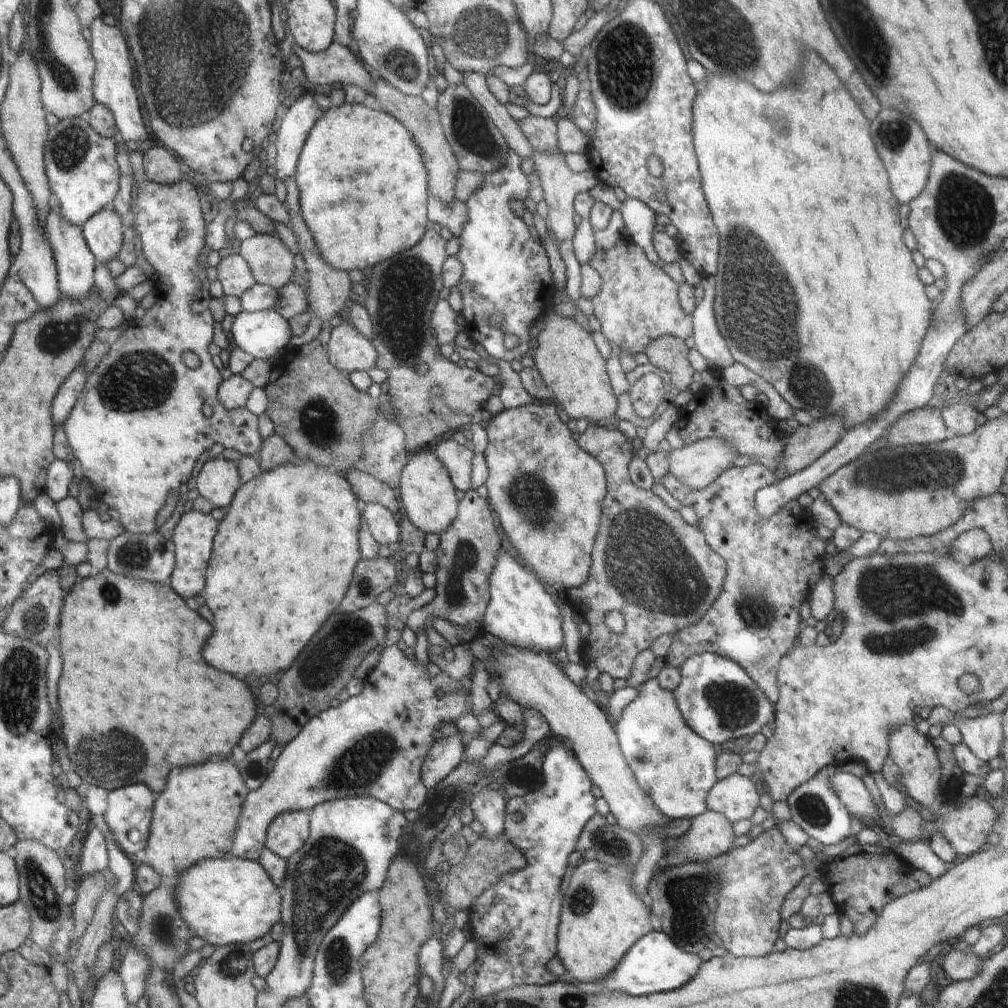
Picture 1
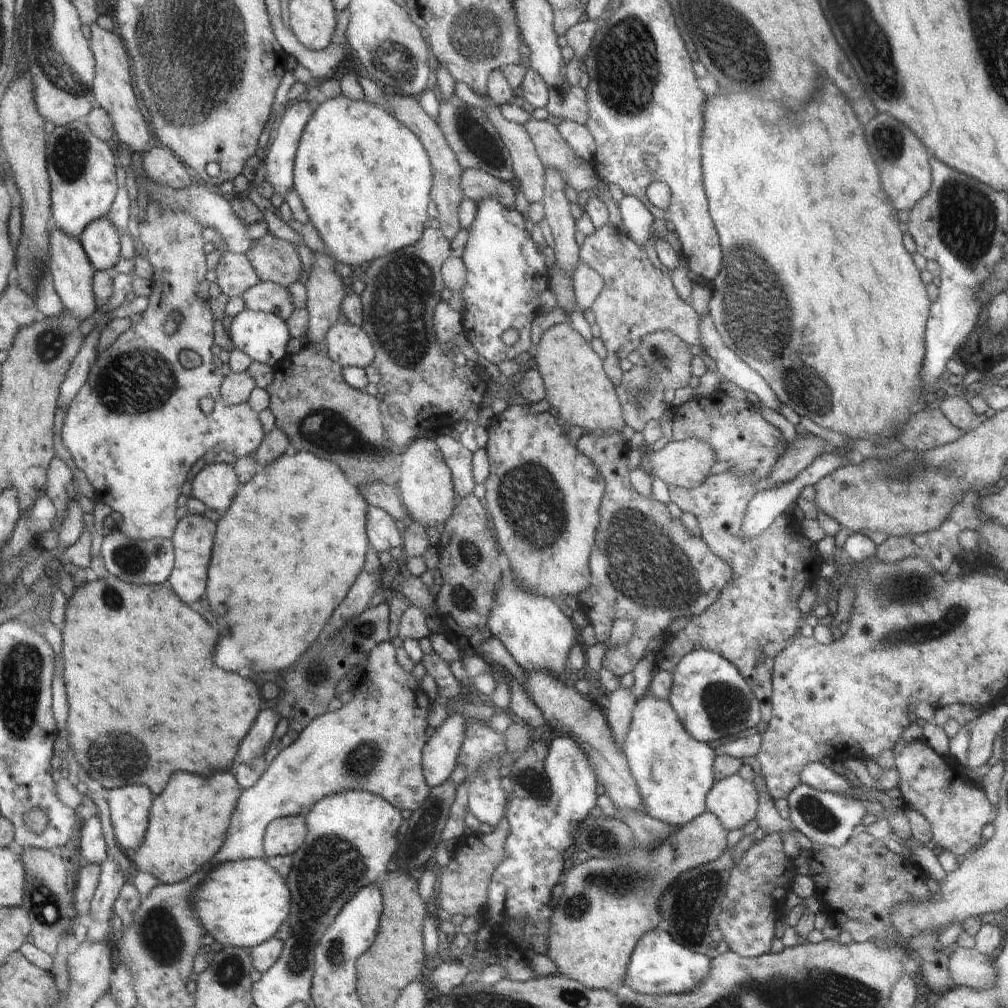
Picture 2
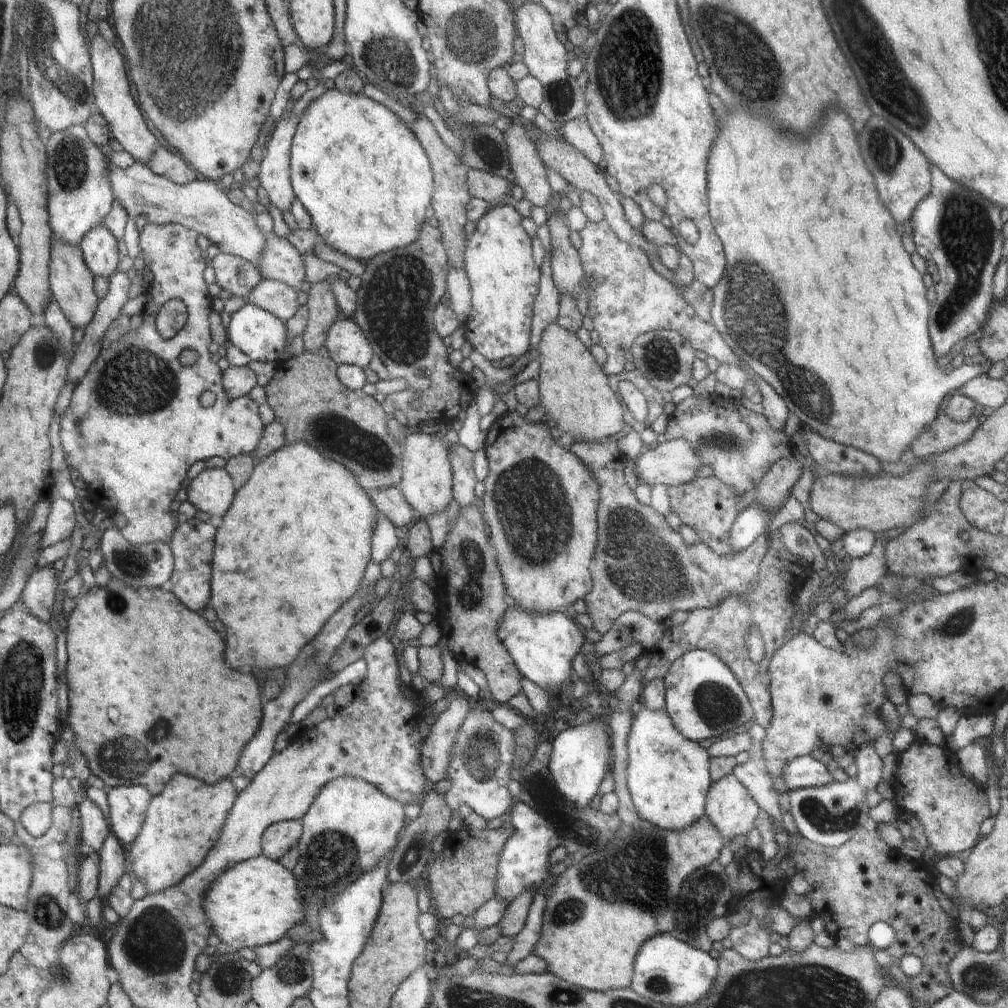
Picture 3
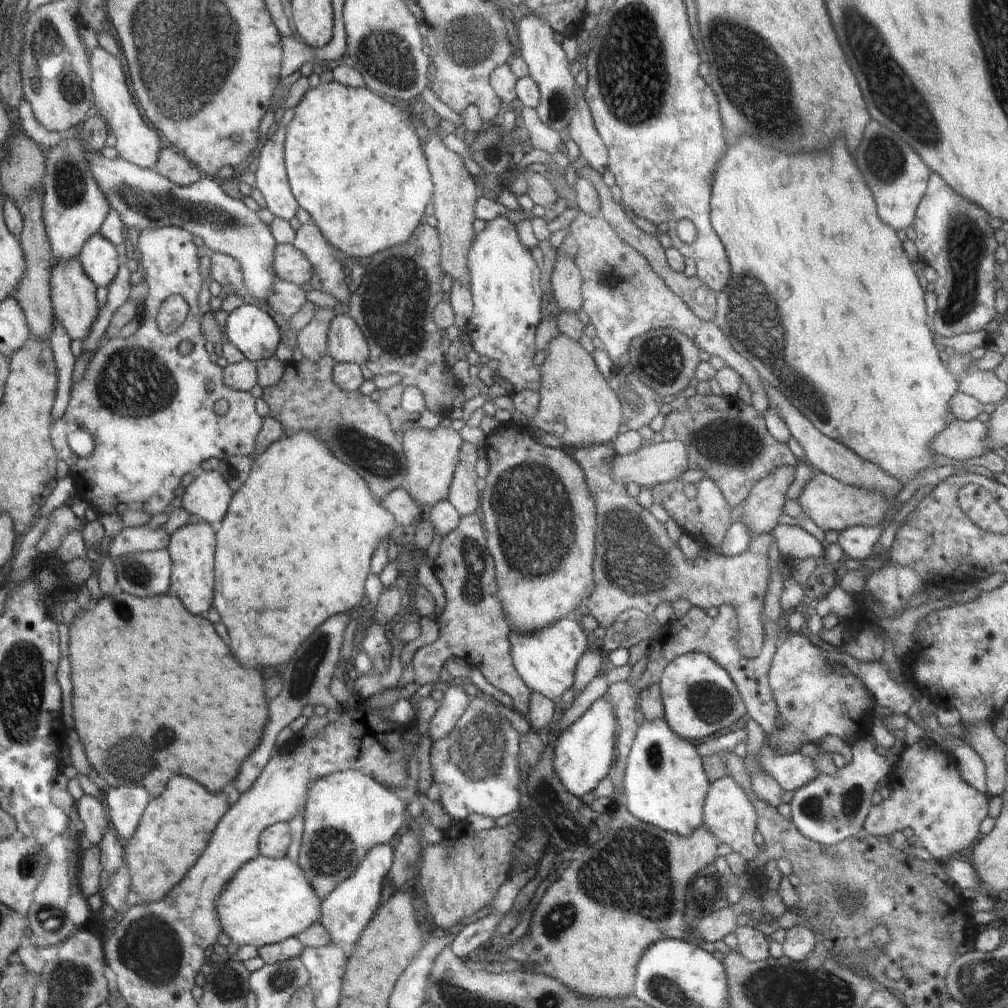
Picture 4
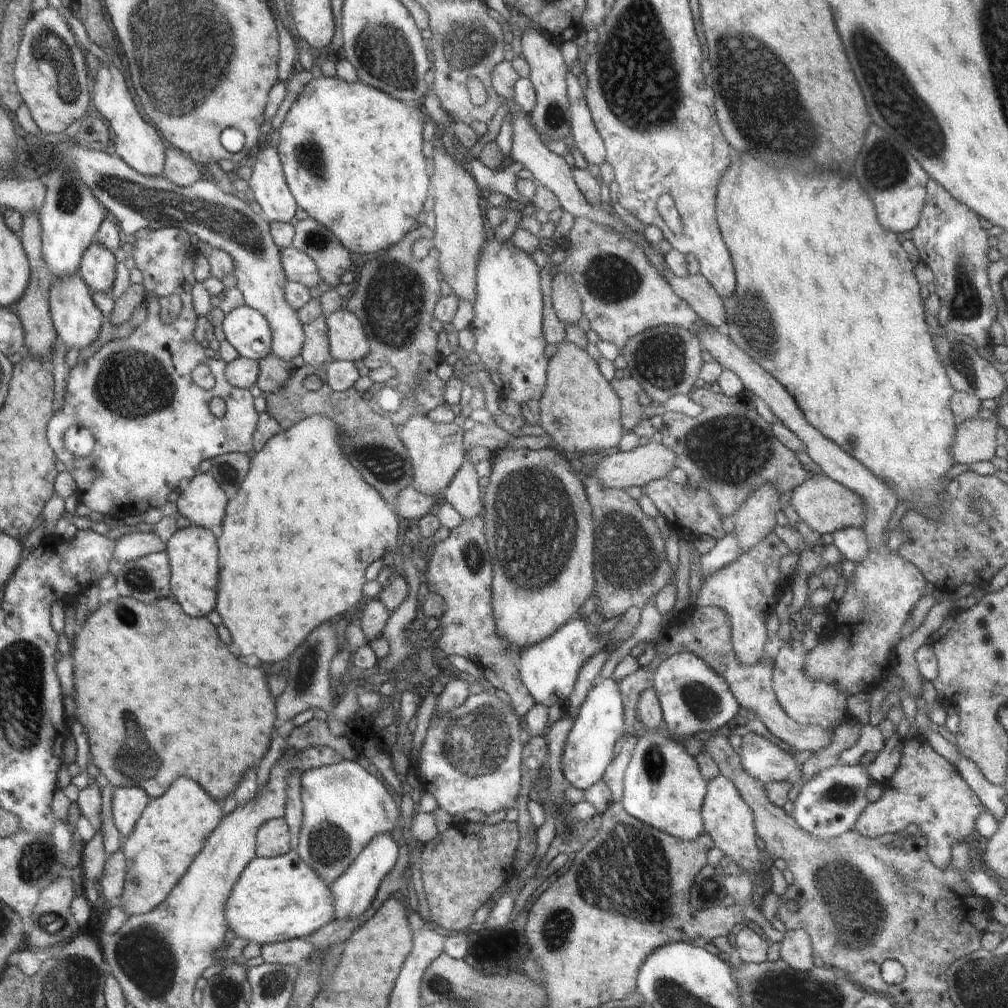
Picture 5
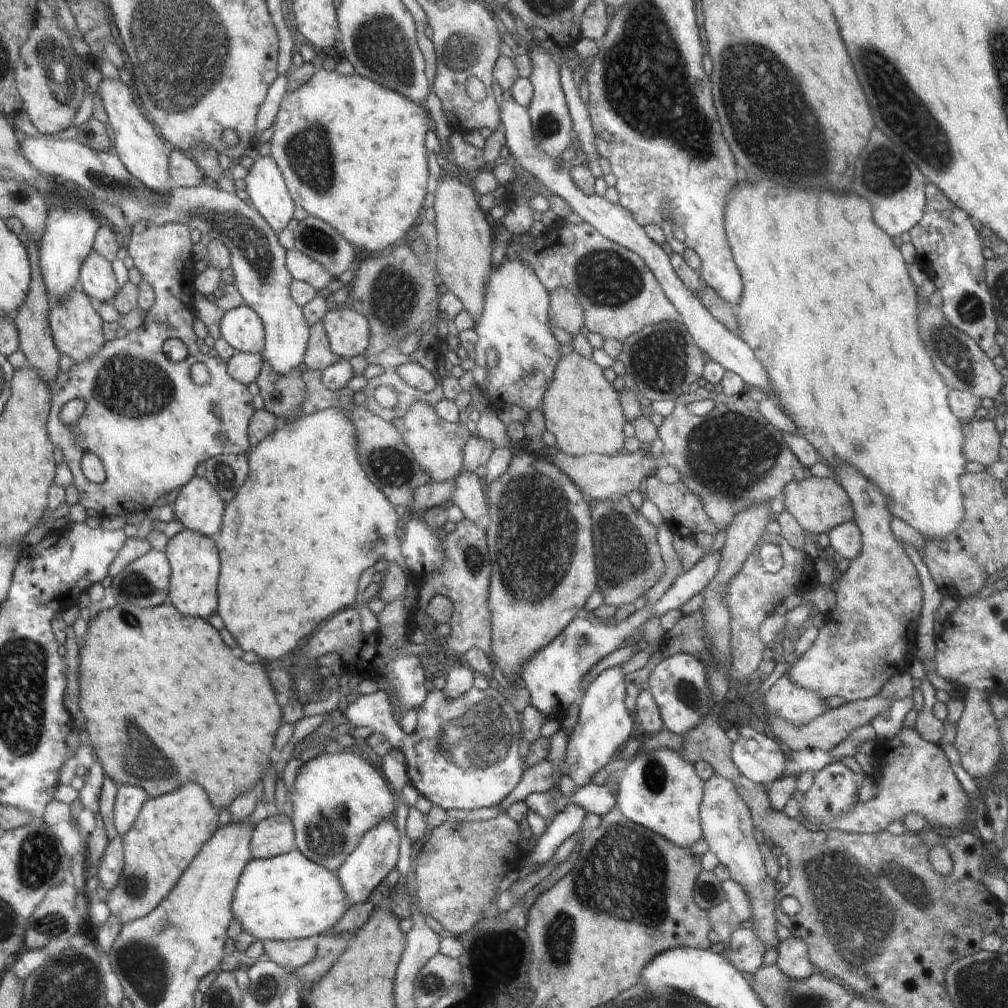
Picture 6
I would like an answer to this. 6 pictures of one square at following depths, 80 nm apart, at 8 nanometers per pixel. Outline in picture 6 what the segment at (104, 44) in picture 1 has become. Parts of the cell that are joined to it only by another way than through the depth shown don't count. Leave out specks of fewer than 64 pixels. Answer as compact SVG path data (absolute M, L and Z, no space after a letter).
M102 79L98 85L97 93L102 102L102 108L108 114L110 126L114 129L114 148L122 159L124 166L145 186L167 197L170 192L168 184L168 152L162 142L162 138L156 134L154 126L142 116L142 112L136 108L134 98L120 79Z

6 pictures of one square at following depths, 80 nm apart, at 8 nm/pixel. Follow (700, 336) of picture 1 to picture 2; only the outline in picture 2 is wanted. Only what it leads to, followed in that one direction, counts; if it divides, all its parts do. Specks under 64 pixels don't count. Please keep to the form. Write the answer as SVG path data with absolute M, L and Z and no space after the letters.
M708 312L704 316L700 316L700 324L702 324L702 342L704 346L700 346L702 354L707 354L716 362L718 376L726 378L729 382L733 382L736 386L740 386L742 390L753 393L760 400L760 403L766 408L770 408L778 412L780 408L780 400L774 394L774 390L768 386L764 378L755 372L730 348L727 348L716 331L712 318L708 316Z

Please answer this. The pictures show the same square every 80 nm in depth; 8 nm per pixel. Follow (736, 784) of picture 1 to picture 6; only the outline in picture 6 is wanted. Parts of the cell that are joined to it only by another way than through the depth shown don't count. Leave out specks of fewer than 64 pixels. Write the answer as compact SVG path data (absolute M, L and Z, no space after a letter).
M712 775L706 781L702 808L699 810L703 825L703 840L711 843L711 849L716 854L719 862L730 871L730 878L744 887L750 896L754 917L750 921L752 929L764 944L776 947L779 944L776 935L778 913L774 912L774 894L776 894L776 882L768 878L767 868L764 868L762 854L756 844L756 828L751 818L751 809L746 800L739 794L738 788L730 779Z

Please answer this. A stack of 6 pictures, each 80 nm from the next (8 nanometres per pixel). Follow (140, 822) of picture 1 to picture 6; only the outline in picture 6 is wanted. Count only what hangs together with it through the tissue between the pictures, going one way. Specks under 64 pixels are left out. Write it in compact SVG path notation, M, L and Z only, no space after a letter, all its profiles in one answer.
M119 785L115 796L113 823L120 836L132 828L142 812L142 802L148 799L142 787Z

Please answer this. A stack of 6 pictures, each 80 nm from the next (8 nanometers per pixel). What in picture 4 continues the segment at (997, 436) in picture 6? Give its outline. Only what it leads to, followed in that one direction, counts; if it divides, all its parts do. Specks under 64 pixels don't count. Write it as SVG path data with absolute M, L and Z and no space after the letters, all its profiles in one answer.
M952 417L950 425L931 442L931 452L964 460L986 454L990 428L978 419L961 421Z

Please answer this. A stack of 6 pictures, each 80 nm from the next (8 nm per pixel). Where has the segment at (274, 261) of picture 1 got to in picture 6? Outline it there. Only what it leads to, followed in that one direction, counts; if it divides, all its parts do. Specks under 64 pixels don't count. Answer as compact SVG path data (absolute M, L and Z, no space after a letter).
M295 248L287 250L286 263L294 281L307 282L316 290L327 287L334 279L322 263Z

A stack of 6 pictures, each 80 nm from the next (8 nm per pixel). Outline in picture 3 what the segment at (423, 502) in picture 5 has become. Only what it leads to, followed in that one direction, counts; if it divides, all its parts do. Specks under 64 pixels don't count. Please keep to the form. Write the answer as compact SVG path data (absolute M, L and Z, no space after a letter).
M399 487L379 488L370 497L378 512L386 515L396 527L408 527L417 518Z

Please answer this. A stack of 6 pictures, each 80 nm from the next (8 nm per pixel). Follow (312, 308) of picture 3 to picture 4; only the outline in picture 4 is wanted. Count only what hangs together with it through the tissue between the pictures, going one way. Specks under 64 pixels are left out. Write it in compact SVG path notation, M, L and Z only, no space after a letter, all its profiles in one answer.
M316 307L312 320L295 334L295 344L303 356L316 362L326 354L329 324L335 317L334 311L328 307Z

